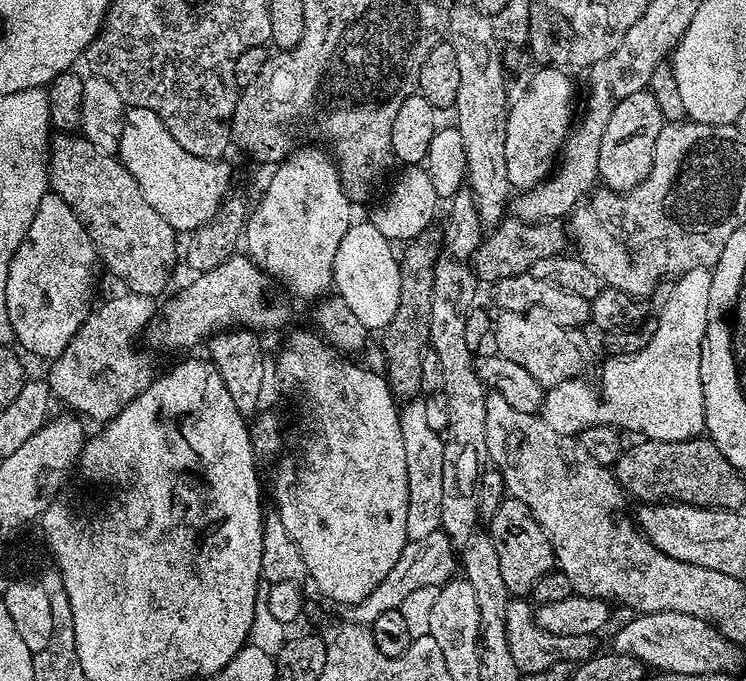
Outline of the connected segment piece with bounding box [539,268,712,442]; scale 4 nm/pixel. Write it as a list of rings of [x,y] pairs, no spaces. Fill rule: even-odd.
[[[699,268],[675,277],[672,293],[664,304],[664,309],[655,317],[657,329],[650,342],[642,346],[640,353],[631,352],[629,356],[608,356],[604,369],[600,372],[600,396],[584,381],[584,378],[567,380],[558,386],[547,389],[544,393],[544,405],[539,410],[546,426],[558,430],[558,434],[576,436],[586,426],[610,424],[625,433],[637,432],[637,437],[645,440],[679,440],[697,439],[705,431],[704,426],[704,373],[706,353],[704,335],[710,310],[710,286],[712,273],[709,269]]]

